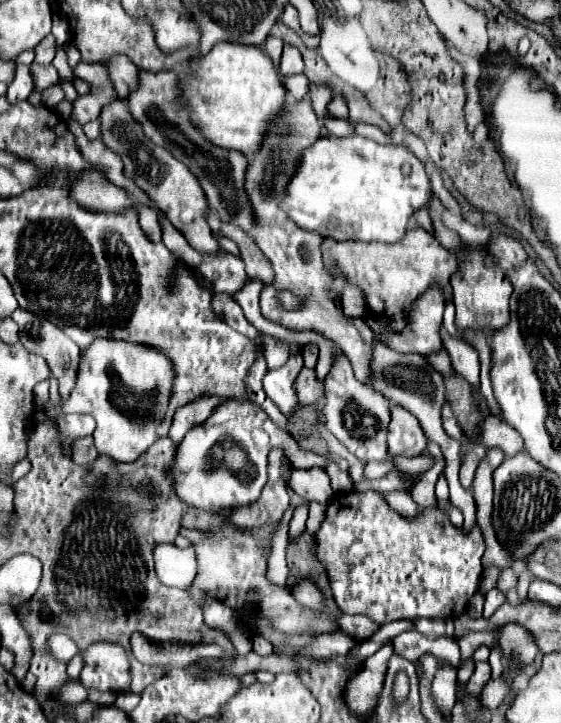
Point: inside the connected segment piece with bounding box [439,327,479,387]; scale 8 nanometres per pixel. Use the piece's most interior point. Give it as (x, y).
(464, 359)

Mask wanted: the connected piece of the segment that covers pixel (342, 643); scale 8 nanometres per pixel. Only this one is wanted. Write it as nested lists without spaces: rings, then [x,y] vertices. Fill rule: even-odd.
[[[337,631],[337,633],[317,635],[311,645],[299,649],[297,653],[311,655],[313,659],[323,659],[329,655],[347,655],[355,645],[357,645],[357,639],[353,639],[343,631]]]

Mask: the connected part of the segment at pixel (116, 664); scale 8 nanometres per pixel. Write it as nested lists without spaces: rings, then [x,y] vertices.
[[[93,643],[83,653],[83,669],[79,683],[85,689],[101,689],[125,693],[131,685],[131,665],[125,649],[119,643]]]

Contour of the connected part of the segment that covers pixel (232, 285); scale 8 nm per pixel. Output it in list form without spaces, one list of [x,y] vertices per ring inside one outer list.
[[[225,253],[221,259],[217,259],[217,279],[203,281],[203,285],[211,287],[213,293],[235,293],[243,289],[245,283],[247,273],[243,269],[243,261],[231,253]]]

